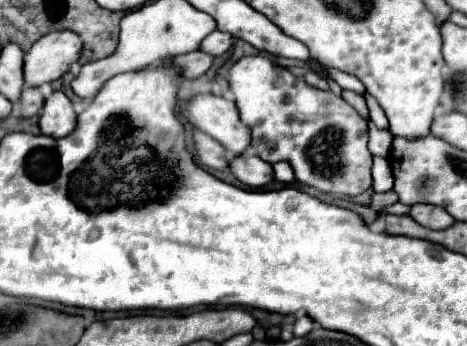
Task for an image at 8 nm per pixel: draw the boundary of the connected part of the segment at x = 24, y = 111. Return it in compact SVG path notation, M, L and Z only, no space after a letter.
M27 86L21 94L21 116L29 118L29 116L39 114L39 110L43 108L43 102L45 102L45 96L43 96L41 88Z

